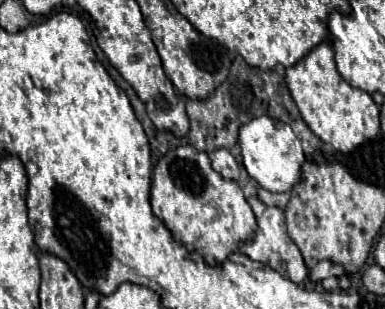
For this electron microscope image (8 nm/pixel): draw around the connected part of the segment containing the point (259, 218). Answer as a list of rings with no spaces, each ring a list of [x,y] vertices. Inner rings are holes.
[[[250,196],[248,204],[254,210],[258,228],[256,228],[254,240],[252,242],[242,242],[238,246],[238,250],[252,260],[258,260],[258,262],[274,268],[278,274],[284,274],[284,278],[288,278],[296,284],[302,284],[306,280],[306,270],[308,268],[302,260],[302,254],[300,254],[298,246],[292,242],[292,238],[288,238],[288,230],[286,230],[286,222],[284,222],[284,210],[276,208],[276,206],[264,206],[264,202],[260,202],[256,196]]]

